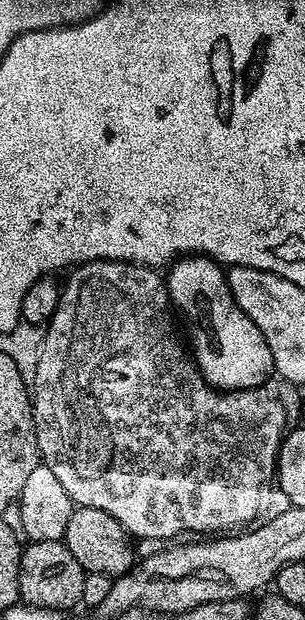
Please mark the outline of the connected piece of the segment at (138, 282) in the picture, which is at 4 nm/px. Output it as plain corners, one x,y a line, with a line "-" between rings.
92,259
90,263
74,266
68,275
61,300
53,311
53,320
49,328
44,328
39,365
31,384
37,450
44,466
55,473
55,478
63,484
63,489
67,489
77,507
94,507
103,509
103,513
111,513
111,517
115,517
115,521
119,521
119,525
123,525
130,536
138,540
169,539
184,531
225,533
252,524
257,506
261,503
261,493
274,478
281,441
287,431
284,405
275,396
268,395
265,389
223,391
208,383
194,356
187,350
186,344
185,347
181,344
173,328
174,312
171,310
169,289
160,270
145,267
142,263
129,263
125,259

